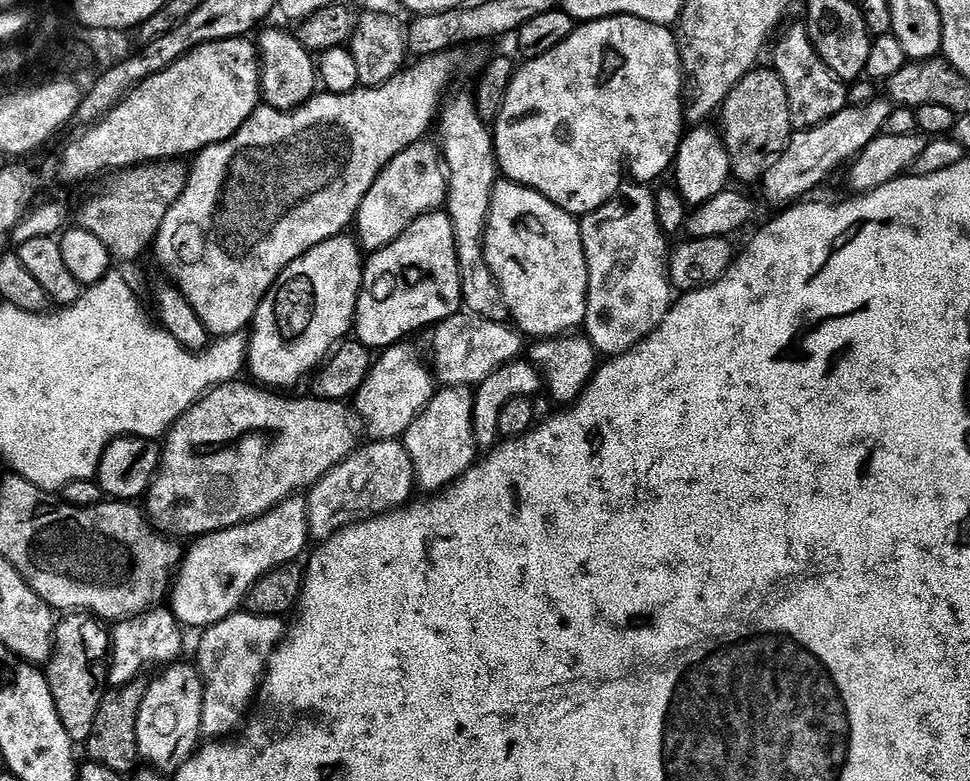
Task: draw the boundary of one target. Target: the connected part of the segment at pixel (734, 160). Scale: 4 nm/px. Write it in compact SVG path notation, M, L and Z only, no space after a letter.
M757 66L730 90L722 105L724 132L722 141L728 152L731 175L740 180L759 181L791 142L794 129L790 118L790 106L786 98L786 86L771 67Z

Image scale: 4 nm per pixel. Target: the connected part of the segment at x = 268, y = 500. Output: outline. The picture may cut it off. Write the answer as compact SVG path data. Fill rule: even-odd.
M247 382L248 384L240 383L219 384L207 396L199 400L180 419L179 424L167 433L160 454L160 470L156 473L156 478L146 493L146 500L152 503L152 512L150 508L151 519L165 533L175 534L177 537L192 536L191 538L199 538L207 536L210 532L221 532L239 524L247 524L250 520L257 520L258 517L265 516L272 508L277 508L284 500L289 500L291 496L311 489L312 485L317 484L331 468L341 464L347 456L352 455L357 448L361 447L362 439L360 440L360 432L362 436L362 421L347 403L338 400L321 400L319 398L311 398L312 400L291 400L288 397L291 395L277 394L275 391L265 390L263 387L257 386L252 382Z

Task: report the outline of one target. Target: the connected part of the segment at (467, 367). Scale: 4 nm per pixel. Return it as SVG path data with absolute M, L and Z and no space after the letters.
M457 314L439 325L438 332L440 372L453 388L480 385L486 377L504 365L511 364L521 355L521 333L513 330L507 323L499 324L493 320L483 320L480 316L469 318L467 315Z

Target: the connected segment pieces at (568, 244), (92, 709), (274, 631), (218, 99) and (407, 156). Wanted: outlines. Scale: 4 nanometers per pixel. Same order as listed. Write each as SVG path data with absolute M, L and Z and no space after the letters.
M504 178L492 189L482 243L483 261L500 285L511 323L525 337L560 338L575 333L575 328L579 329L583 325L588 305L588 267L577 217L554 206L554 202L532 188L524 188Z
M68 614L56 625L52 657L46 665L48 685L56 699L56 709L73 745L83 745L94 730L98 708L109 687L110 632L95 615Z
M237 610L222 622L211 624L199 633L200 645L196 648L196 660L200 681L204 684L204 697L202 698L202 726L201 733L208 736L226 736L228 738L236 727L239 729L245 723L244 715L248 707L253 707L258 693L262 688L262 681L268 671L268 664L272 661L276 649L280 647L286 636L285 621L278 616L255 616L247 610Z
M237 38L234 40L219 40L218 42L210 42L209 44L203 44L202 46L198 46L194 50L190 50L186 55L184 55L182 58L178 58L178 62L174 62L173 64L170 65L169 68L166 70L162 70L158 74L154 74L150 78L146 78L145 80L142 81L142 83L137 86L137 88L129 92L127 96L124 97L123 100L120 101L120 105L116 108L111 108L110 111L105 114L101 120L97 120L95 124L91 125L87 129L88 133L85 134L85 136L76 136L73 138L72 141L69 142L68 145L65 146L64 148L64 153L61 154L60 156L60 176L62 179L65 180L66 183L72 184L75 182L75 180L88 180L91 178L91 176L96 176L99 174L99 172L104 172L107 170L107 168L120 168L119 170L127 170L130 168L134 168L137 166L143 166L149 162L172 162L175 161L177 158L184 158L180 156L188 156L187 158L192 158L195 157L197 154L201 153L204 151L204 149L209 148L210 146L214 146L215 144L221 144L222 142L226 142L232 135L238 131L243 124L247 122L247 120L254 115L254 113L257 110L258 105L261 103L262 97L260 95L260 57L258 55L258 48L255 43L251 44L251 39L248 38Z
M427 139L410 145L378 174L374 186L362 198L354 221L355 239L365 253L371 254L393 244L418 218L445 207L448 198L448 177L442 153Z

